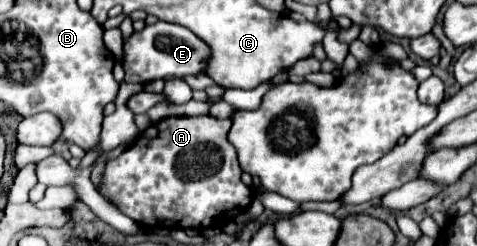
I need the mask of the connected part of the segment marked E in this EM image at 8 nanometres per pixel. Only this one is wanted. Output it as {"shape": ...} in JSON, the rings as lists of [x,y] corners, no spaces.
{"shape":[[[156,21],[154,25],[146,25],[140,33],[132,33],[124,45],[124,53],[122,65],[126,71],[126,83],[150,83],[154,79],[200,75],[210,59],[210,47],[202,43],[200,37],[182,25],[166,21]]]}

